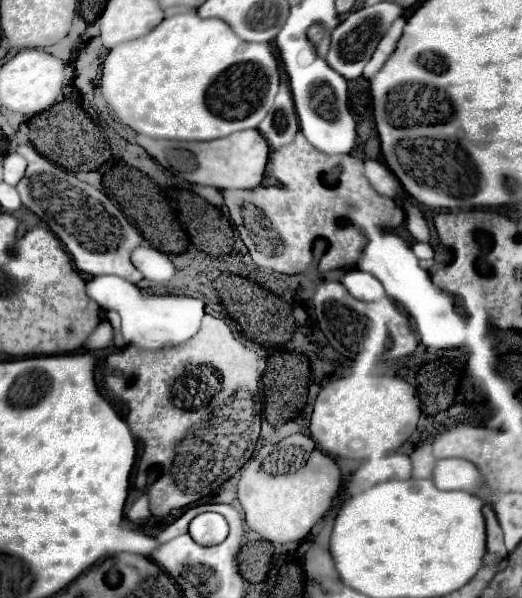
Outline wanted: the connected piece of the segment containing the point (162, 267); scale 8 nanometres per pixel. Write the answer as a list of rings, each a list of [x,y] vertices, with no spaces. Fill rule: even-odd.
[[[140,246],[132,252],[132,264],[144,274],[146,280],[166,284],[172,278],[176,278],[178,270],[172,264],[170,256],[164,252],[158,252],[152,246]]]

